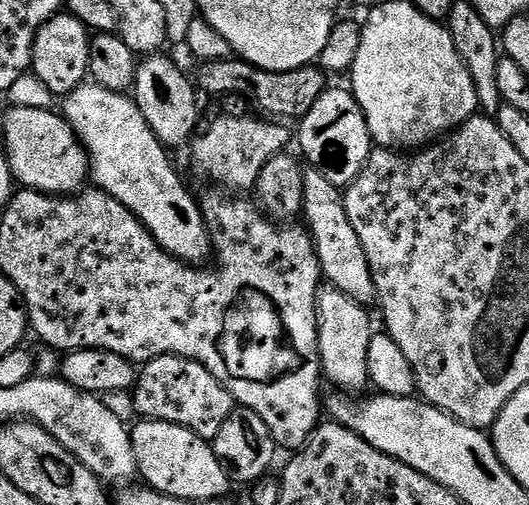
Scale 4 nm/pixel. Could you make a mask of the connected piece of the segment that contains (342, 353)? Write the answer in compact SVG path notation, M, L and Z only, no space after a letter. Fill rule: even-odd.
M331 288L321 289L316 295L316 331L320 349L320 368L325 379L328 378L340 392L356 392L369 385L366 352L370 352L370 340L374 333L369 311L360 306L346 292Z

